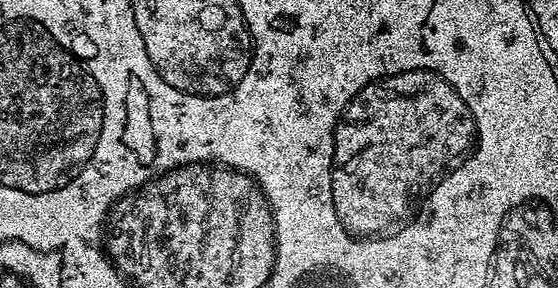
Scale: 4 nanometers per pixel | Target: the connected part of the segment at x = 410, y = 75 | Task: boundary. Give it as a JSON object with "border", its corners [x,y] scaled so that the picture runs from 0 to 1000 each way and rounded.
{"border":[[[772,240],[703,253],[695,267],[659,288],[622,358],[613,396],[620,403],[620,434],[642,434],[642,806],[634,816],[638,823],[672,826],[726,771],[737,750],[751,688],[772,653],[808,563],[833,542],[853,490],[848,406],[832,351],[824,344],[819,309],[812,309],[790,260],[776,253]]]}

